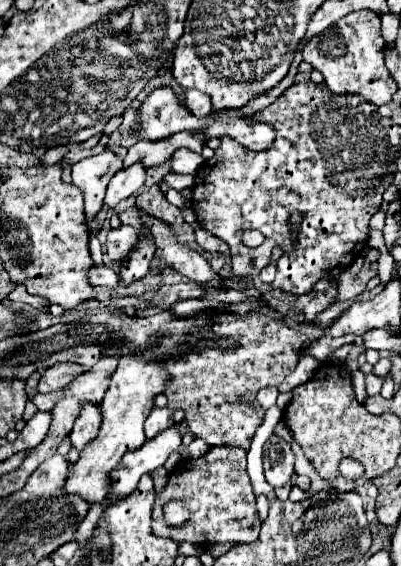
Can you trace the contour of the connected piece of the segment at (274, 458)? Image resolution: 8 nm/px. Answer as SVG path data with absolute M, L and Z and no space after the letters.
M273 436L265 448L263 448L263 468L265 478L271 486L283 486L291 482L295 470L293 470L293 452L289 442L285 442L279 436Z

